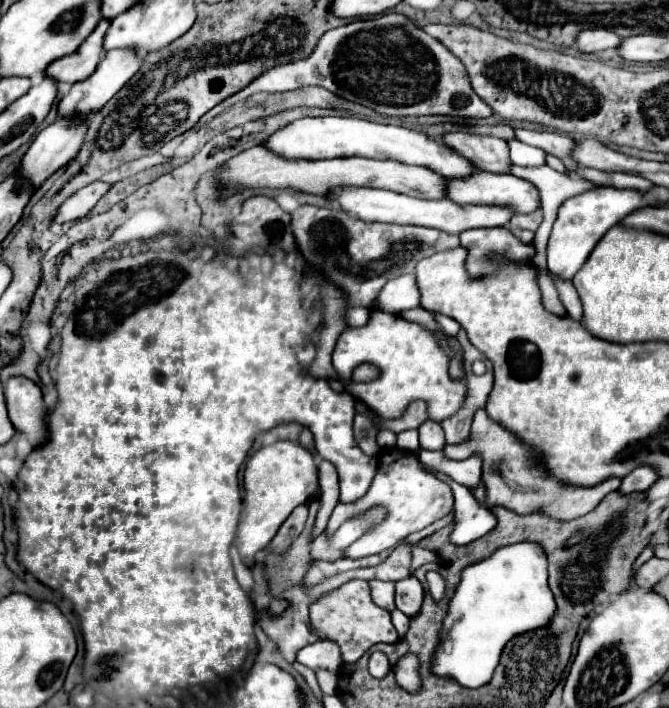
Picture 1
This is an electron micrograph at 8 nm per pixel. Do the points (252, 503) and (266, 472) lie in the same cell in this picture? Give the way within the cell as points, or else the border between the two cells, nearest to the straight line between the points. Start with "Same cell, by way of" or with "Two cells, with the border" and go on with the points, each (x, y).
Same cell, by way of (259, 488)

